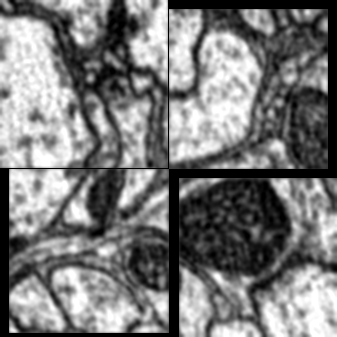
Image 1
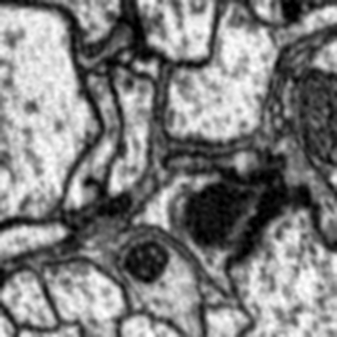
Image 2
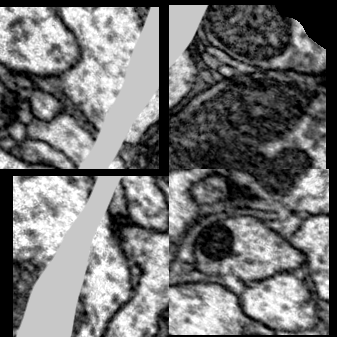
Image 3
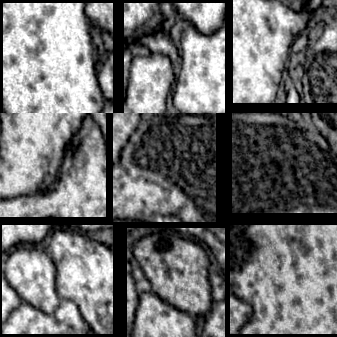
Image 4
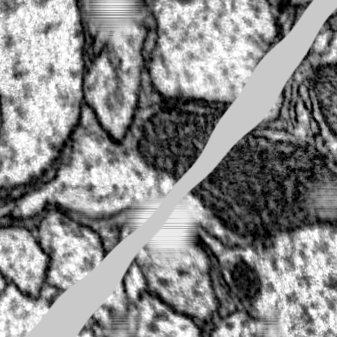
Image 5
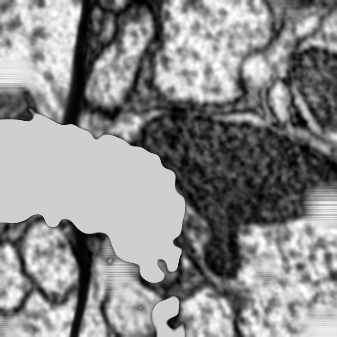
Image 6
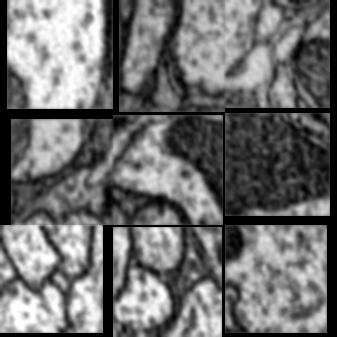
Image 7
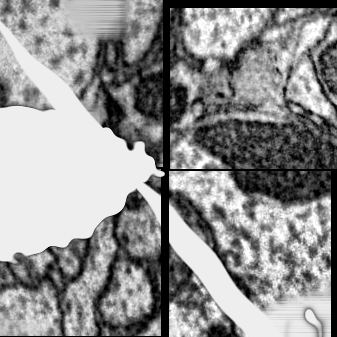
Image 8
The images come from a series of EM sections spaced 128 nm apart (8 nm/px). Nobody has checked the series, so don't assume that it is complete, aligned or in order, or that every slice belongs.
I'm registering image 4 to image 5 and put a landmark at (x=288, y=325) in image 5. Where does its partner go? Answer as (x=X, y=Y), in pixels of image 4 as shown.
(x=275, y=305)

